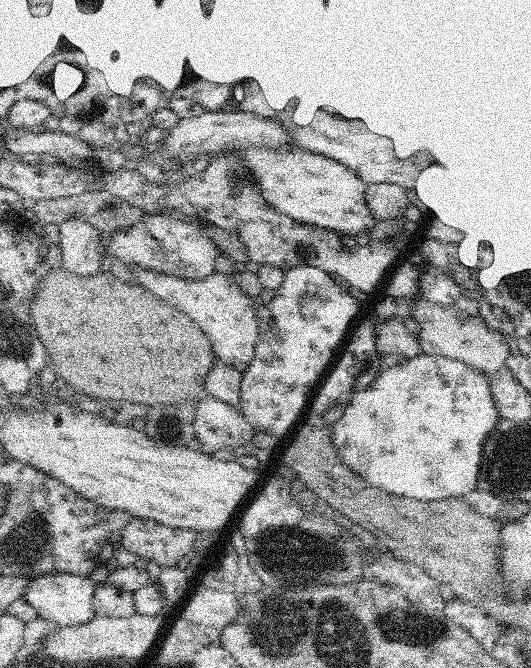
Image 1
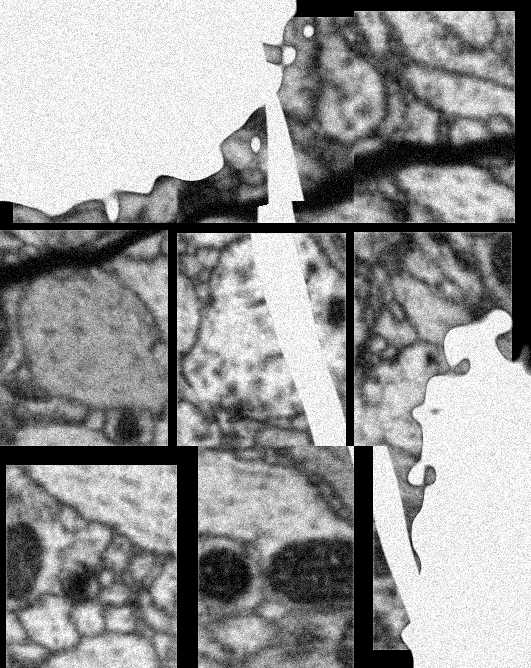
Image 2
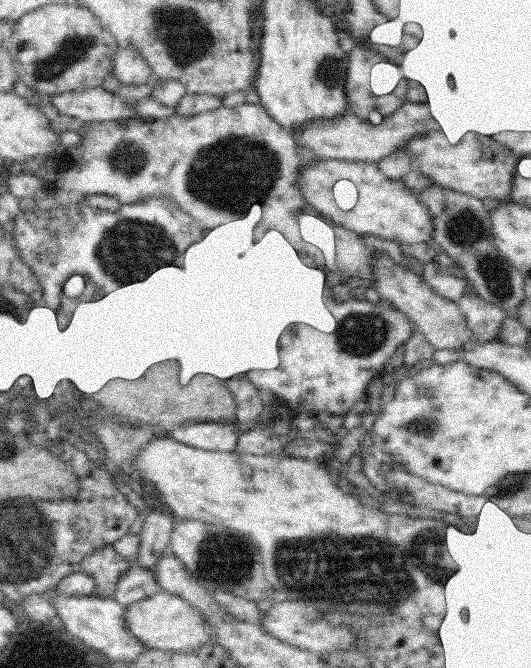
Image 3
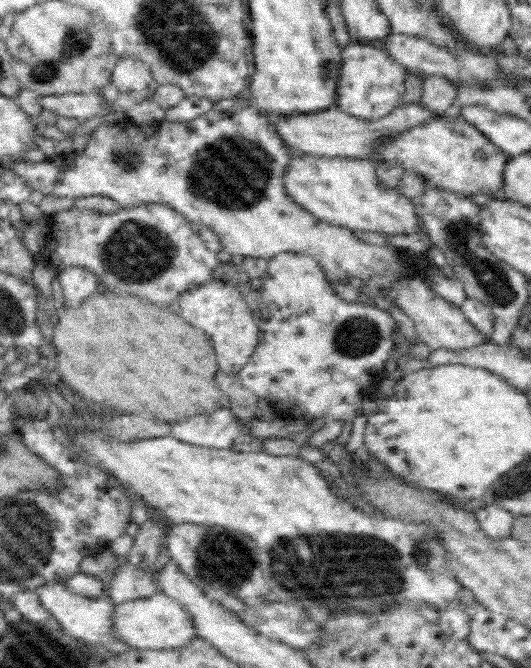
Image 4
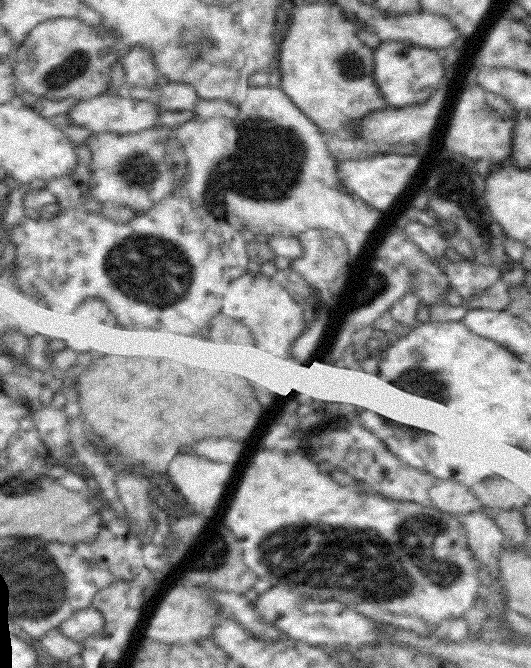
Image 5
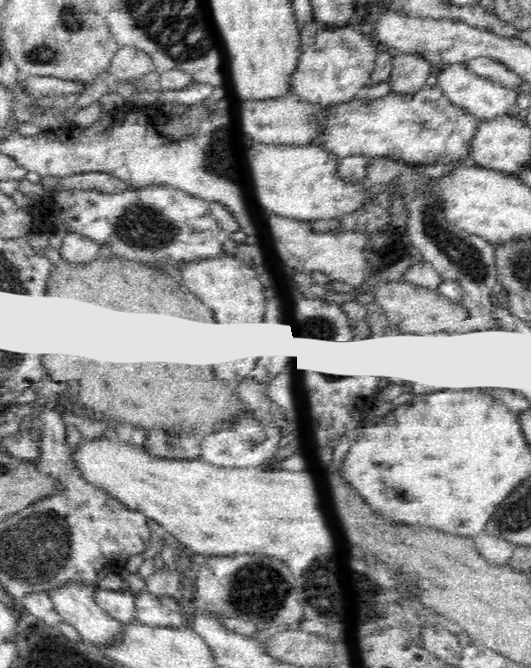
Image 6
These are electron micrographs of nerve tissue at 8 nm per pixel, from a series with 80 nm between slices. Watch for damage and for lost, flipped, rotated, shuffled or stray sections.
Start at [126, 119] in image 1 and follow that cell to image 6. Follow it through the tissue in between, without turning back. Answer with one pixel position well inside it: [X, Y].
[130, 65]

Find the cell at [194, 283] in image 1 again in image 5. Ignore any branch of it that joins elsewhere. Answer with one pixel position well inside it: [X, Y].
[276, 321]

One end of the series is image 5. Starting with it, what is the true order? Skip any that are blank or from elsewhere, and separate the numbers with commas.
5, 3, 4, 6, 2, 1

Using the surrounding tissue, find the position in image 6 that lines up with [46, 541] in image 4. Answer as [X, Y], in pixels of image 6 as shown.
[68, 552]

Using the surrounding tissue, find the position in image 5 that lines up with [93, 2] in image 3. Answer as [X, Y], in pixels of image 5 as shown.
[98, 11]

